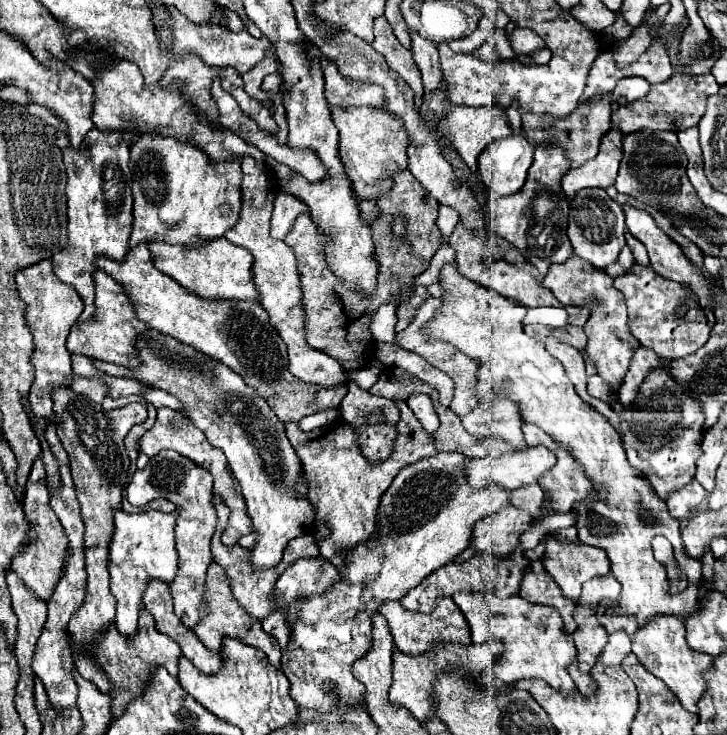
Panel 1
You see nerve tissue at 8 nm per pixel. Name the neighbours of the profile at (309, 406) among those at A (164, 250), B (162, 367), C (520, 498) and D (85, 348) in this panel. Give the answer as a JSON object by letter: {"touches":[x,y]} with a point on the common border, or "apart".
{"A":{"touches":[186,288]},"B":{"touches":[226,366]},"C":"apart","D":{"touches":[127,295]}}

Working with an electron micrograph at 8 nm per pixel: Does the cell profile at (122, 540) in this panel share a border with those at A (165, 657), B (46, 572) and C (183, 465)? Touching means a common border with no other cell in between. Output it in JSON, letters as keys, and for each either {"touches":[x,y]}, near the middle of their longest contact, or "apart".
{"A":{"touches":[137,627]},"B":"apart","C":{"touches":[175,546]}}

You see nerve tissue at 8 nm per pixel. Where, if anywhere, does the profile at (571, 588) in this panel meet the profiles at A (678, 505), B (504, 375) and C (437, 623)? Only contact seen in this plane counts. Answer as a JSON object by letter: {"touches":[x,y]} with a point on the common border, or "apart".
{"A":"apart","B":{"touches":[602,550]},"C":"apart"}

